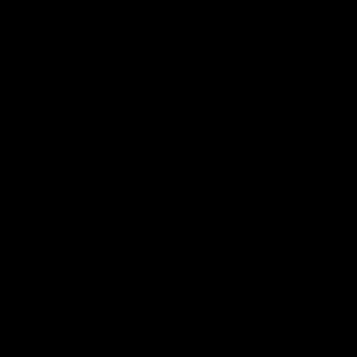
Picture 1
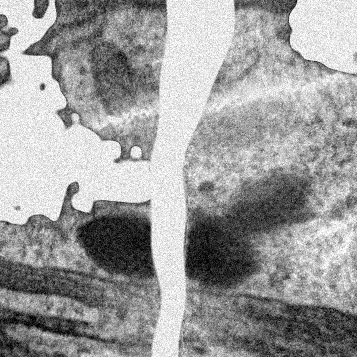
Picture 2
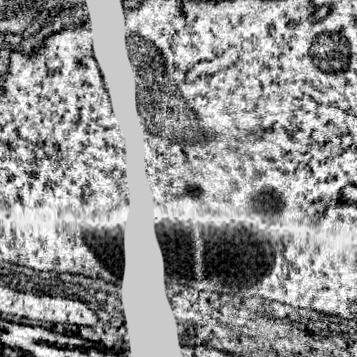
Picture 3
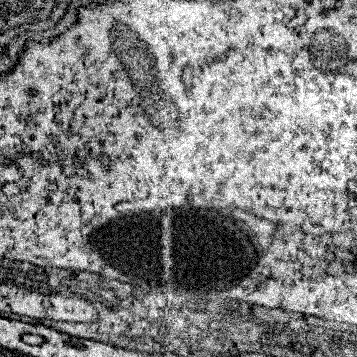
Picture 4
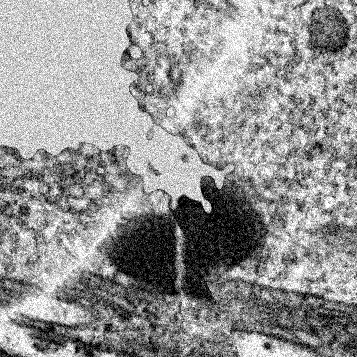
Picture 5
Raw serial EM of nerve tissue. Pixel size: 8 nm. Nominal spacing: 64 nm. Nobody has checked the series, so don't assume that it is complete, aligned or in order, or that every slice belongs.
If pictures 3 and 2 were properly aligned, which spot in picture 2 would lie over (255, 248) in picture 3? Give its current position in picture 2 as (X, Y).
(240, 249)

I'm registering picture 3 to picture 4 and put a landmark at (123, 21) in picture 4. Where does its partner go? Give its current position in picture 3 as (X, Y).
(129, 19)

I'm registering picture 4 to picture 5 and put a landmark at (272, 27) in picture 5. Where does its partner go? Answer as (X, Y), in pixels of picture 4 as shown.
(272, 48)

